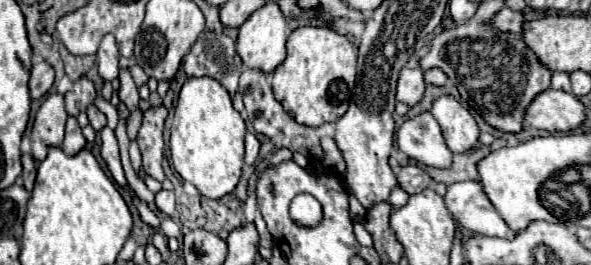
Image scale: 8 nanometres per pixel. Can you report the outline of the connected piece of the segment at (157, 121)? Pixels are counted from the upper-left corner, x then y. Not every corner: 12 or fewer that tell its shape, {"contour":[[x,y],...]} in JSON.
{"contour":[[165,106],[143,112],[137,144],[143,168],[159,182]]}

